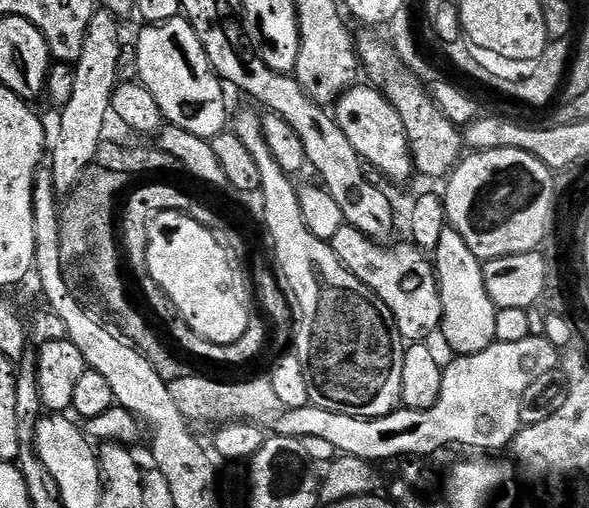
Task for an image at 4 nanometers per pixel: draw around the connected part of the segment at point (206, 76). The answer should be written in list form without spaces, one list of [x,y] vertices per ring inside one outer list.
[[[176,17],[142,29],[144,31],[135,43],[138,82],[145,84],[149,93],[157,97],[157,105],[161,105],[164,120],[181,129],[189,129],[189,133],[197,133],[197,137],[208,141],[228,130],[229,111],[227,115],[224,84],[211,67],[209,57],[190,21],[186,17]]]

